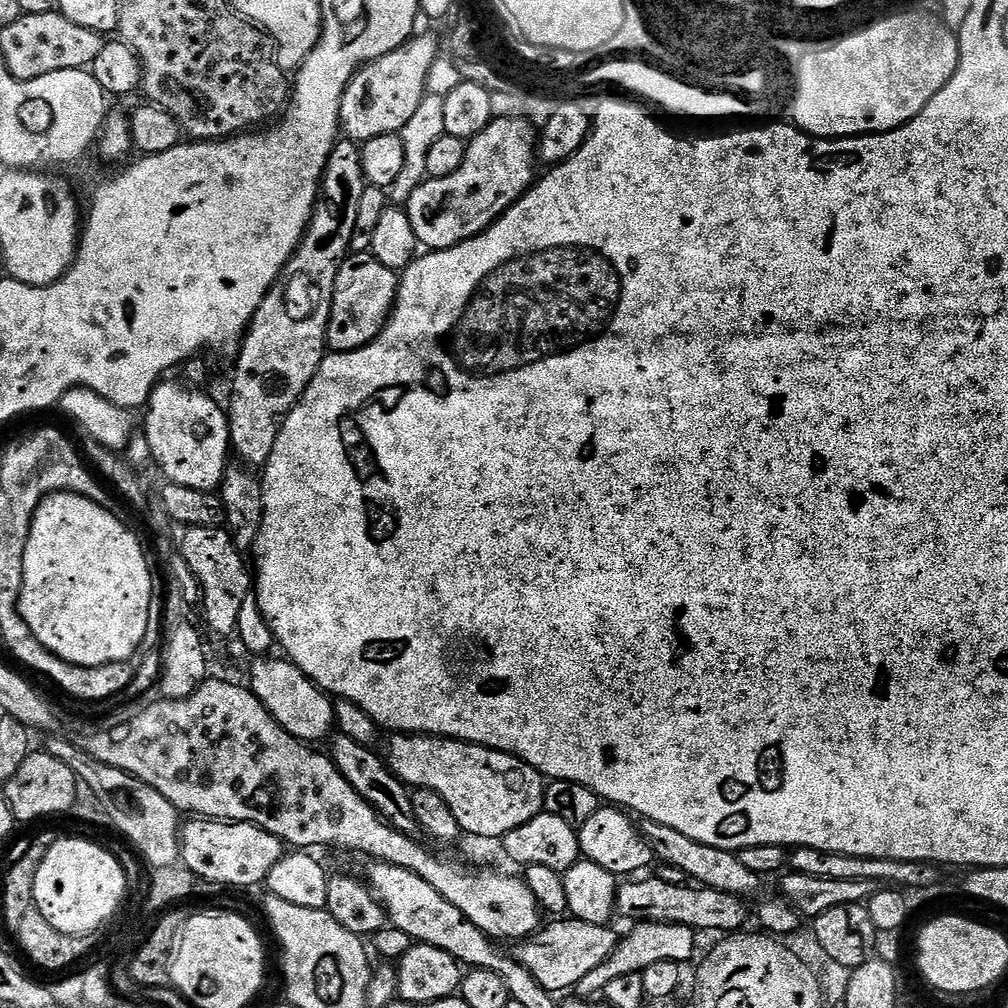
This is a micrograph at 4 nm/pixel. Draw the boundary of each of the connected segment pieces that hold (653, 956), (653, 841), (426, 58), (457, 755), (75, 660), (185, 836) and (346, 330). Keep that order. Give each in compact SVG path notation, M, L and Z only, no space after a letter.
M636 922L631 925L628 933L623 933L622 939L617 943L616 949L606 958L600 966L594 966L586 978L578 986L581 997L592 998L592 995L603 993L606 982L619 978L621 974L641 973L646 966L654 966L654 962L674 962L681 964L692 959L695 948L695 931L681 924L659 924L658 922Z
M641 819L638 827L645 842L650 846L653 857L661 865L677 867L678 870L684 871L688 875L689 881L741 898L759 894L762 878L758 874L746 870L746 866L742 866L737 853L718 850L718 846L706 846L702 842L694 842L694 838L686 838L686 834L678 834L678 830L670 830L670 826L662 826L662 822Z
M413 35L411 40L407 40L390 54L364 65L348 83L340 103L340 126L347 139L363 142L370 138L378 138L382 134L399 134L406 122L410 122L410 117L418 111L418 102L422 102L422 98L428 92L430 70L442 52L441 41L439 44L432 36L420 35Z
M396 734L391 738L386 763L392 773L405 785L439 798L454 814L461 833L499 841L544 811L545 777L508 752L427 734Z
M51 492L45 496L32 519L28 541L22 558L22 590L20 591L19 610L21 617L32 631L33 637L48 652L78 667L100 667L108 663L131 661L132 655L140 648L140 643L148 636L148 623L152 620L152 572L148 569L148 560L144 557L144 548L140 540L111 512L100 505L99 499L91 495L79 496L73 492Z
M192 818L180 830L180 860L183 867L206 878L213 886L229 884L232 888L263 885L270 870L285 855L286 848L274 834L256 824L234 824L222 820Z
M371 251L352 252L345 256L334 282L334 298L328 323L327 347L332 352L353 352L377 340L396 304L396 291L400 288L397 269L382 266Z

